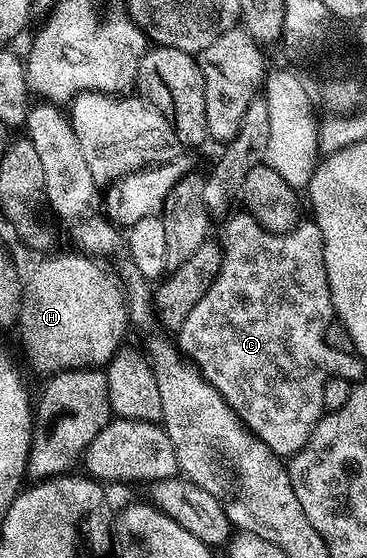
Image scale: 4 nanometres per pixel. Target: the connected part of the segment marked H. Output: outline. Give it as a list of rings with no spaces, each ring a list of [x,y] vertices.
[[[88,254],[76,256],[52,256],[44,260],[23,281],[22,299],[18,313],[18,329],[24,339],[24,352],[36,372],[55,374],[71,368],[103,369],[112,355],[125,343],[124,335],[130,329],[128,302],[124,289],[103,268],[99,259]]]

